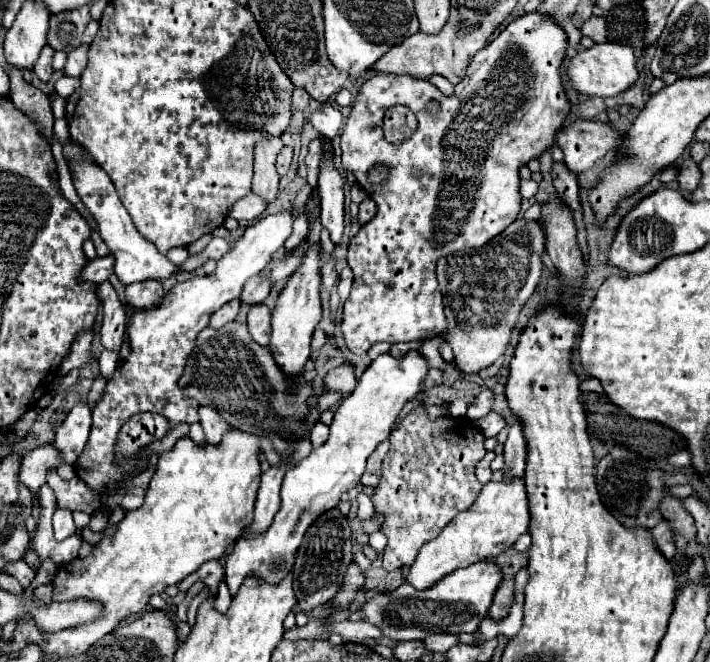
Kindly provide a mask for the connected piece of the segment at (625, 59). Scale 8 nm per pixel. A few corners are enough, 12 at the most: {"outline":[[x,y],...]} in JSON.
{"outline":[[594,45],[568,75],[580,93],[604,97],[640,79],[634,47]]}

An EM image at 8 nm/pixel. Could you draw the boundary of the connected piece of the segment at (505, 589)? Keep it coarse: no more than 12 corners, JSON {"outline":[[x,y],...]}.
{"outline":[[502,581],[496,589],[488,617],[502,621],[508,615],[514,583]]}

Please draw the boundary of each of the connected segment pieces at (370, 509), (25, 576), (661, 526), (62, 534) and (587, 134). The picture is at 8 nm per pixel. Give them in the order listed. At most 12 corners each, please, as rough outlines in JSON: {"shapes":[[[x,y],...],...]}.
{"shapes":[[[365,493],[357,496],[357,515],[363,521],[374,515],[374,505]],[[16,561],[4,567],[14,575],[22,589],[28,589],[36,571],[26,561]],[[662,519],[652,537],[666,559],[676,553],[670,521]],[[56,509],[52,517],[56,541],[76,533],[70,509]],[[602,121],[558,131],[570,171],[592,169],[622,151],[624,135]]]}

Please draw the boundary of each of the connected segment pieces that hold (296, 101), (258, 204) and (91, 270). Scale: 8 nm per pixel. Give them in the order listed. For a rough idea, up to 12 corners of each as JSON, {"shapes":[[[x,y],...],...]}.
{"shapes":[[[294,89],[292,105],[296,111],[308,111],[312,99],[306,91]],[[250,193],[238,199],[230,217],[250,221],[264,213],[266,201]],[[114,257],[86,263],[82,281],[102,283],[114,273]]]}

